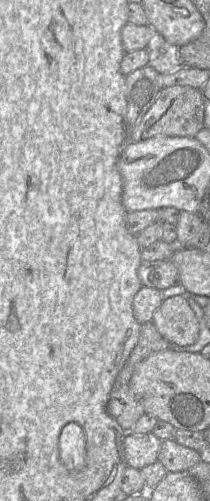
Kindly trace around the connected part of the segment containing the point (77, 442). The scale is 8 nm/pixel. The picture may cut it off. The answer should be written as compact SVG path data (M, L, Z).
M74 422L66 424L59 436L59 456L64 466L72 472L85 467L86 436L82 427Z

